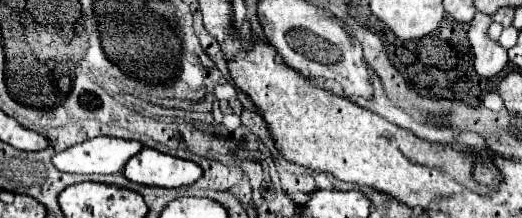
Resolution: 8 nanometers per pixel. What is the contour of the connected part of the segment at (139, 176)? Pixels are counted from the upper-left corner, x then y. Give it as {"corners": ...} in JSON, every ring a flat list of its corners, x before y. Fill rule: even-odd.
{"corners":[[143,148,125,164,123,174,137,184,179,188,197,182,203,176,203,168,191,160,169,156,155,148]]}

